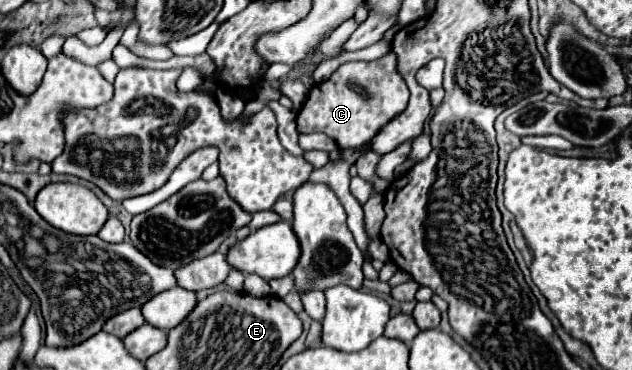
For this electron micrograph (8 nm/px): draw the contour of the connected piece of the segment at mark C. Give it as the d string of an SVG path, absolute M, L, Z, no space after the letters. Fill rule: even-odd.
M390 51L386 53L384 57L380 59L374 59L374 61L352 61L352 63L344 63L328 81L320 83L320 85L314 85L306 103L302 105L298 117L296 117L296 123L298 123L298 131L300 133L326 133L328 137L332 137L340 149L348 149L348 147L360 147L364 143L368 143L378 131L380 127L384 127L388 121L392 121L396 115L400 115L406 105L408 105L408 99L410 99L410 91L402 79L402 75L398 73L398 61L396 61L396 53ZM370 81L370 103L366 103L360 95L356 95L354 91L348 89L348 83L358 83L362 87L368 87L366 83Z

